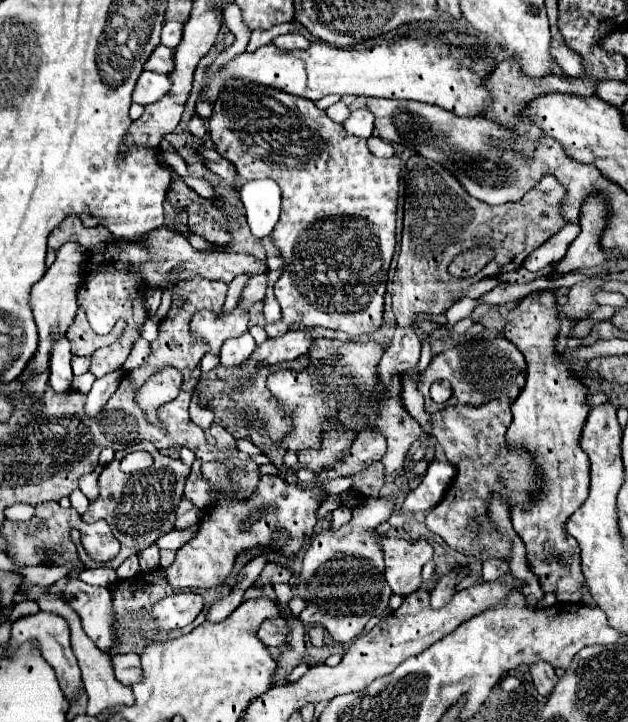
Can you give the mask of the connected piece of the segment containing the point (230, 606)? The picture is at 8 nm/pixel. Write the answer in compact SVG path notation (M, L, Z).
M230 593L228 597L218 597L218 599L208 607L206 621L224 621L234 609L236 609L236 607L234 607L232 593Z

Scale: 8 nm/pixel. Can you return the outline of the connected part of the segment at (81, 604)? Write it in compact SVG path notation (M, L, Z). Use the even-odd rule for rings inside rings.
M68 579L68 585L62 593L68 603L76 603L76 613L82 619L86 635L96 643L98 649L108 651L114 639L112 633L112 595L106 587L94 587L80 579Z

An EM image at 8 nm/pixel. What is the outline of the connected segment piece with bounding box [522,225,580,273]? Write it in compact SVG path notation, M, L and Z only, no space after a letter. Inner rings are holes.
M566 225L566 227L562 227L560 233L552 235L544 245L540 245L536 251L532 251L532 253L524 259L522 267L536 273L536 271L544 269L544 267L550 265L550 263L560 261L560 259L566 255L570 243L578 237L578 233L580 233L580 227L578 227L578 225Z

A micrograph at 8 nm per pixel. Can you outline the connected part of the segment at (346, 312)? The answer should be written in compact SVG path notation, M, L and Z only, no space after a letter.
M232 81L224 93L220 95L220 99L214 103L214 111L212 111L212 119L210 119L210 139L216 143L216 151L228 159L230 163L234 163L236 171L238 171L238 181L236 181L236 189L250 181L250 179L272 179L280 185L282 189L282 215L280 221L276 223L274 231L272 231L272 243L278 247L282 259L284 259L284 273L280 275L280 279L274 283L274 293L276 299L282 307L282 319L280 323L274 325L266 325L266 333L270 339L276 339L280 335L284 335L288 331L288 327L292 323L300 323L306 327L328 327L328 329L336 329L336 331L344 331L352 337L358 337L362 333L372 333L382 325L382 307L384 307L384 291L386 291L386 281L388 281L388 269L390 269L390 259L394 255L394 245L396 245L396 203L398 203L398 189L400 189L400 157L390 157L390 159L380 159L376 155L372 155L372 151L368 149L368 141L366 139L356 139L352 135L348 135L342 125L334 123L324 111L320 111L314 101L308 99L296 99L292 95L284 95L284 91L276 91L270 87L260 87L254 83L244 83L244 81Z

